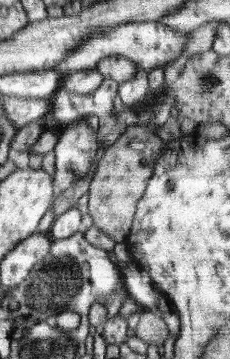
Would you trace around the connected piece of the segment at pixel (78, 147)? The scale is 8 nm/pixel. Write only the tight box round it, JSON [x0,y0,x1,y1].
[53,117,97,191]

